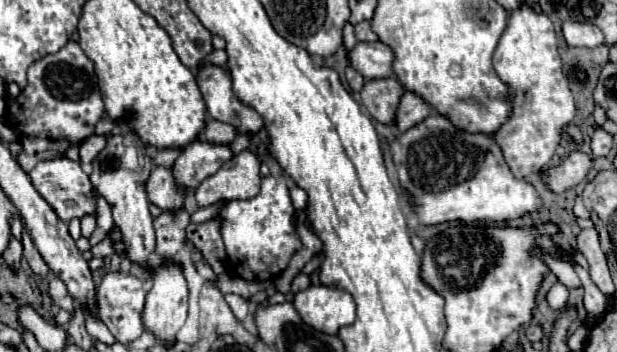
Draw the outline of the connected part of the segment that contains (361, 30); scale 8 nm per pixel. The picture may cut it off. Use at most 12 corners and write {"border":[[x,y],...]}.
{"border":[[362,21],[356,29],[358,41],[378,41],[370,29],[370,21]]}

